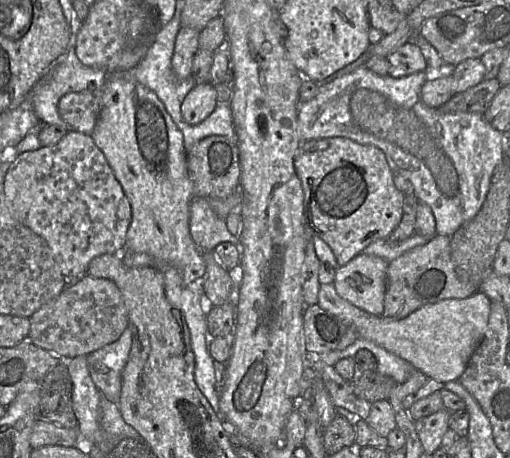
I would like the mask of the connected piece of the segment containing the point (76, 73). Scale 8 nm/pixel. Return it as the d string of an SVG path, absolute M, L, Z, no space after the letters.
M71 34L67 51L60 55L56 65L50 67L29 92L28 99L38 120L44 125L66 125L58 112L58 102L62 96L71 92L101 90L108 79L105 71L82 64L76 55L75 47L76 35Z

